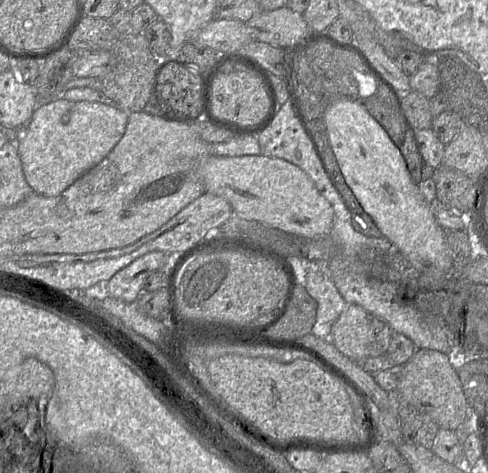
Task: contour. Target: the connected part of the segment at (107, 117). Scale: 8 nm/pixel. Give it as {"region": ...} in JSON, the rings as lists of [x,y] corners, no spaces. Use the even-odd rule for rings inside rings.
{"region":[[[54,100],[37,105],[16,141],[23,172],[33,191],[57,196],[98,165],[123,137],[129,114],[99,102]]]}

